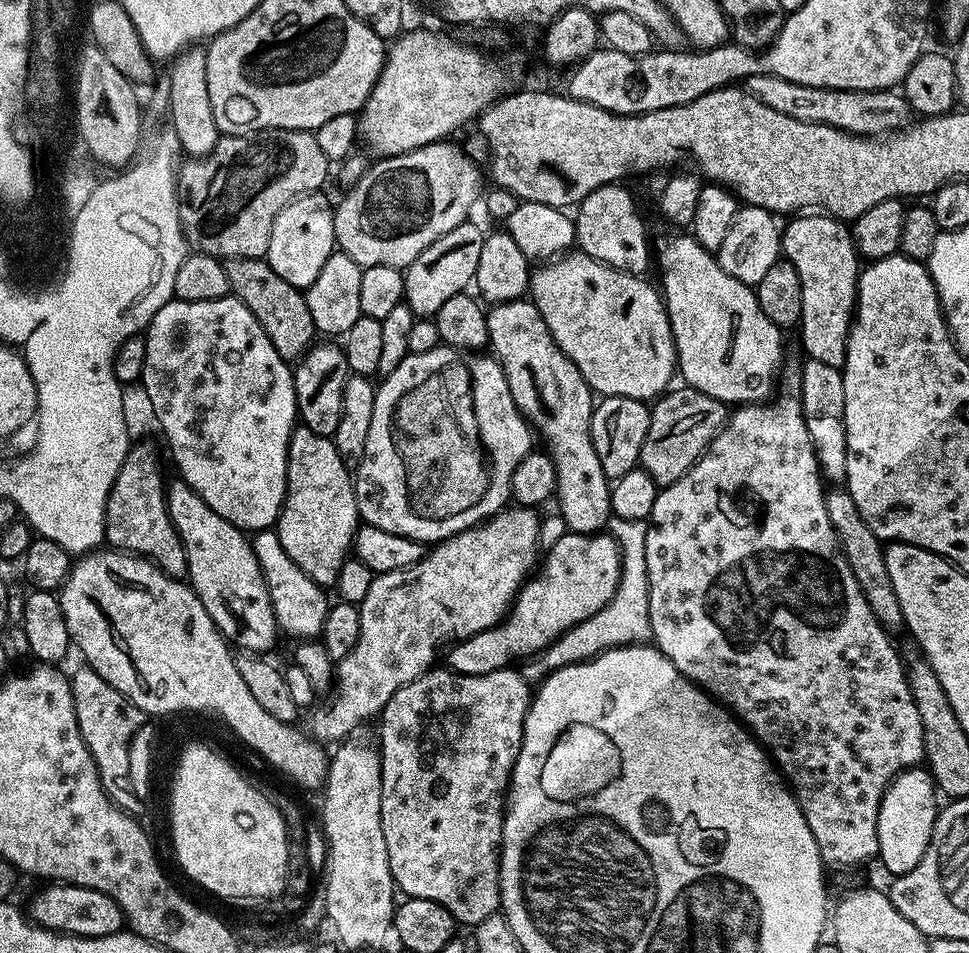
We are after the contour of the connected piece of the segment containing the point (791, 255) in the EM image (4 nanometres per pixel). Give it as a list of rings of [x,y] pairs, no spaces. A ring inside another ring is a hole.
[[[796,214],[789,220],[792,221],[788,225],[785,223],[780,233],[780,247],[783,259],[790,261],[794,270],[798,270],[798,282],[802,282],[802,314],[798,331],[804,343],[803,355],[809,360],[826,362],[826,366],[843,369],[852,317],[856,315],[856,283],[862,267],[849,225],[823,214]]]

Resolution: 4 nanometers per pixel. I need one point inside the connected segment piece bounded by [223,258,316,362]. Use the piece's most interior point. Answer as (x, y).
(282, 310)

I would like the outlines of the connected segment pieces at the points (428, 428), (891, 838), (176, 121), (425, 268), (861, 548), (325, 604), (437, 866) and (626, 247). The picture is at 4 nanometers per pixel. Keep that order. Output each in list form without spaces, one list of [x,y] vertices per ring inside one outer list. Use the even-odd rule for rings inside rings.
[[[447,346],[426,350],[426,354],[409,354],[392,373],[379,381],[374,398],[374,418],[370,422],[370,434],[366,438],[366,450],[362,454],[360,463],[354,468],[356,505],[363,523],[378,526],[378,530],[390,530],[390,534],[398,534],[432,546],[439,541],[448,540],[454,534],[476,527],[477,524],[495,516],[509,503],[514,470],[518,470],[518,462],[522,462],[522,458],[526,458],[526,454],[533,451],[534,432],[524,415],[516,408],[500,361],[491,354],[484,355],[480,360],[480,389],[477,392],[472,389],[472,376],[468,373],[463,358],[460,357],[463,355],[457,349]]]
[[[917,766],[907,768],[906,771],[898,773],[892,779],[892,784],[884,791],[884,797],[880,799],[880,809],[878,810],[878,860],[884,863],[884,868],[892,872],[893,877],[906,874],[918,866],[922,854],[926,854],[926,846],[932,837],[934,822],[938,815],[938,789],[935,780],[932,779],[931,772],[927,767]]]
[[[193,46],[183,50],[170,64],[168,78],[168,108],[170,110],[171,131],[179,140],[181,149],[192,158],[205,156],[216,145],[220,131],[214,122],[210,107],[210,94],[206,83],[206,50]]]
[[[472,223],[459,224],[450,230],[450,234],[442,234],[442,238],[430,242],[430,246],[426,246],[426,250],[422,250],[422,254],[403,269],[404,303],[417,318],[435,317],[447,300],[465,291],[475,281],[485,233]]]
[[[836,486],[825,491],[826,514],[830,518],[830,526],[834,530],[840,549],[844,552],[846,562],[854,574],[854,582],[862,590],[862,598],[866,598],[866,606],[878,618],[878,622],[889,633],[895,634],[904,628],[902,606],[898,606],[898,594],[894,594],[894,582],[890,582],[890,574],[886,571],[885,545],[876,537],[874,530],[866,526],[866,518],[858,514],[858,506],[854,506],[854,498],[850,498],[847,487]]]
[[[275,530],[257,531],[251,541],[254,558],[258,558],[258,566],[268,587],[277,629],[283,635],[285,632],[288,636],[300,636],[296,638],[304,642],[319,637],[330,607],[330,599],[324,593],[327,592],[325,585],[314,582],[314,578],[307,576],[290,558],[290,554],[282,550],[282,542]]]
[[[436,666],[423,672],[414,682],[402,686],[390,698],[384,711],[378,717],[380,736],[380,769],[382,770],[382,838],[386,838],[386,854],[390,858],[390,874],[393,885],[404,891],[408,898],[426,898],[430,902],[438,902],[438,906],[446,906],[450,914],[461,925],[475,926],[486,918],[497,915],[500,906],[500,843],[502,842],[502,826],[504,825],[504,806],[508,781],[512,778],[512,767],[520,753],[524,737],[524,723],[529,706],[532,705],[533,689],[528,689],[524,676],[515,672],[515,667],[499,668],[490,674],[474,674],[462,676],[444,666]]]
[[[623,183],[603,184],[578,205],[574,212],[575,243],[579,251],[601,260],[619,272],[647,273],[648,232],[644,220],[636,209],[636,200],[624,189]]]

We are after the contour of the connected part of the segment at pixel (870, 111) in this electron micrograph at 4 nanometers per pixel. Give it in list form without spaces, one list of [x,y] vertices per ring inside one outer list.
[[[765,72],[748,77],[746,87],[750,94],[754,94],[754,98],[766,102],[770,110],[778,110],[778,114],[790,114],[790,118],[798,118],[811,124],[829,124],[843,132],[853,132],[856,136],[879,138],[905,127],[910,120],[908,102],[896,90],[855,92],[818,86],[798,86],[798,82],[786,82],[786,78],[778,78]]]

